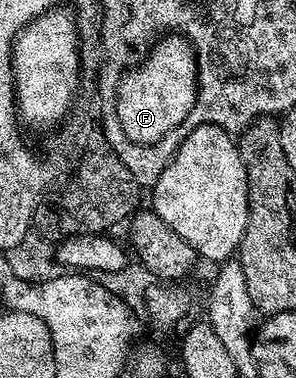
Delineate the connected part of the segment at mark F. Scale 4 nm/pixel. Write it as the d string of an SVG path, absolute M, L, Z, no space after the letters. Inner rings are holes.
M170 32L159 37L147 51L143 60L119 79L118 91L115 94L115 121L121 126L121 131L133 143L145 146L156 143L157 140L173 133L182 122L189 119L198 94L198 62L194 47L182 35Z

